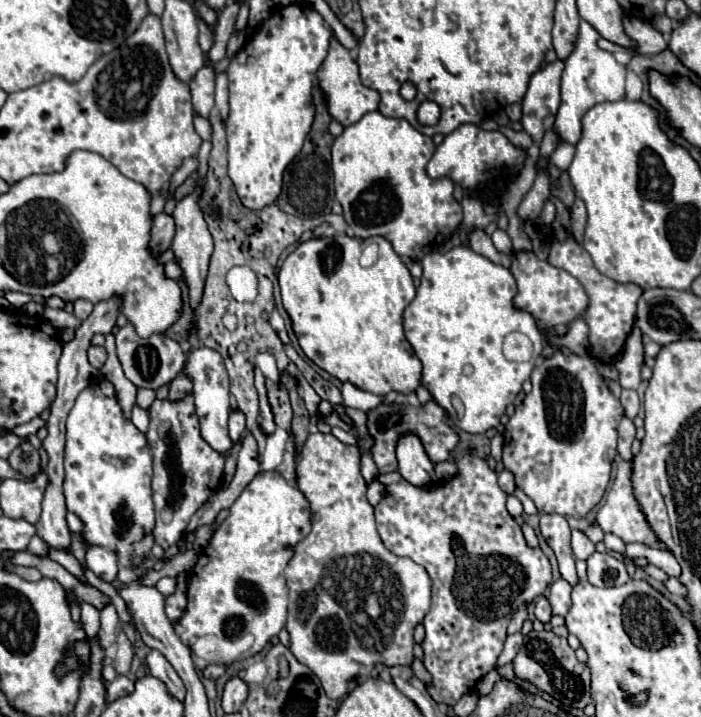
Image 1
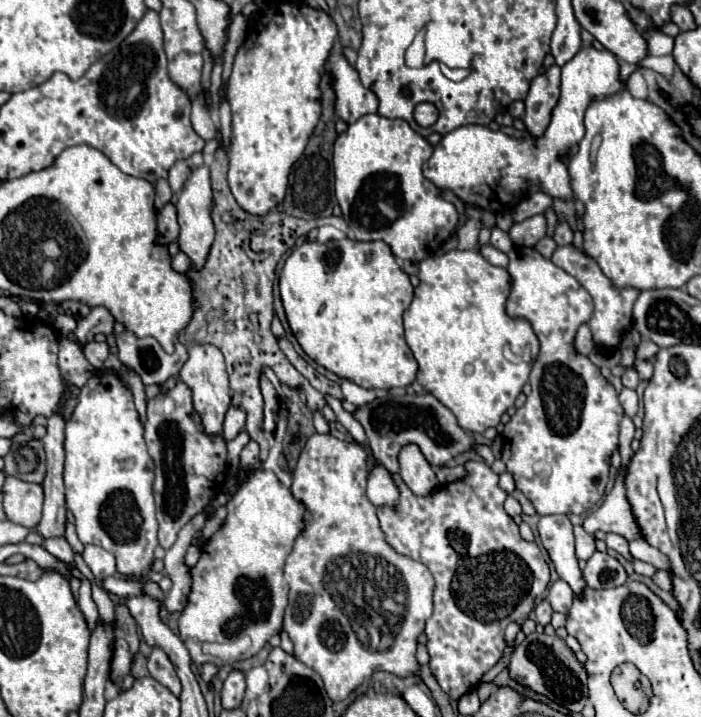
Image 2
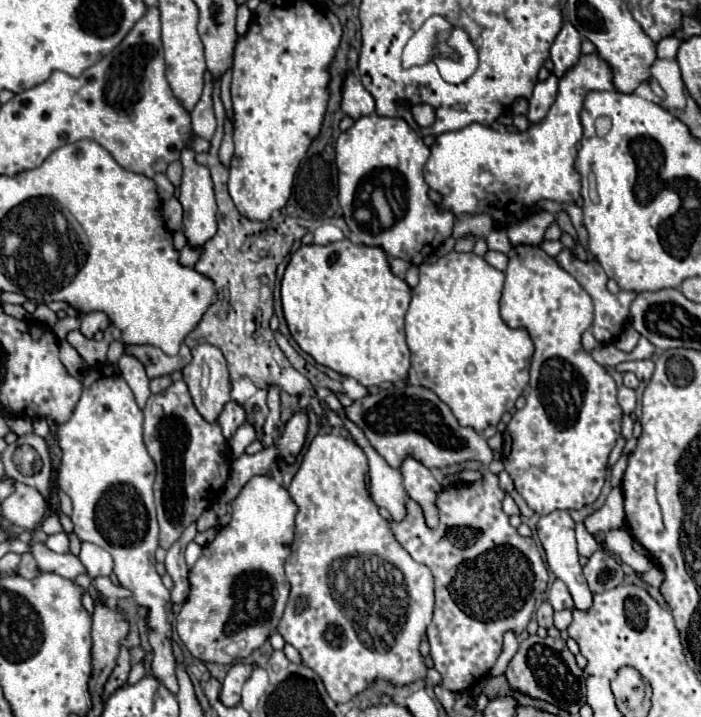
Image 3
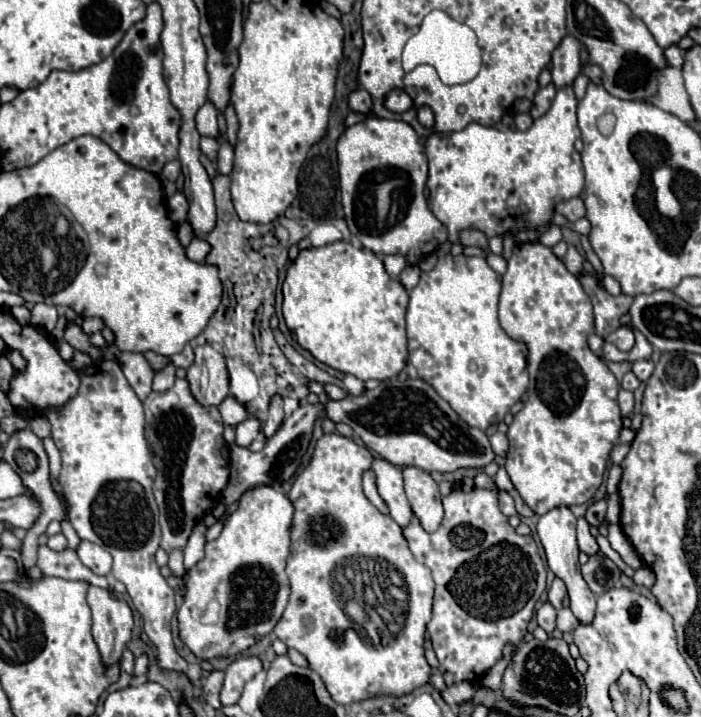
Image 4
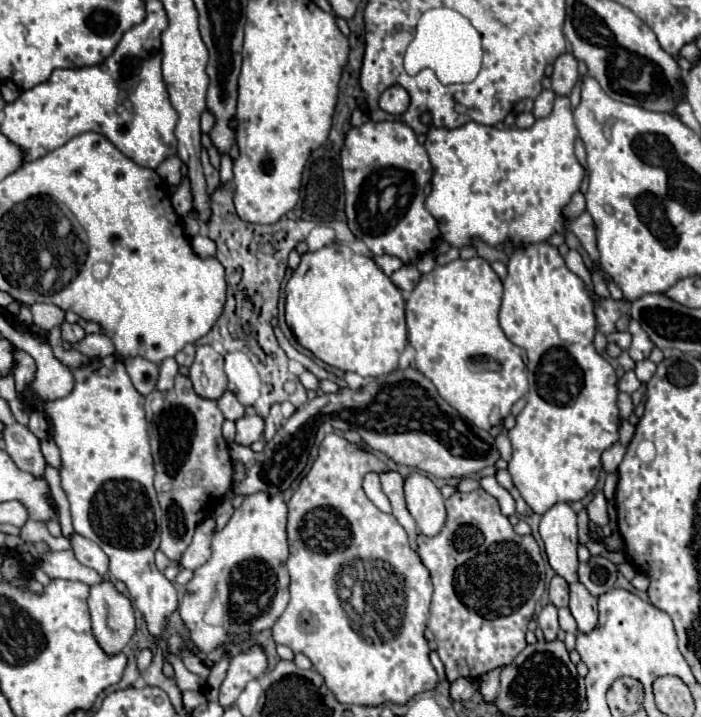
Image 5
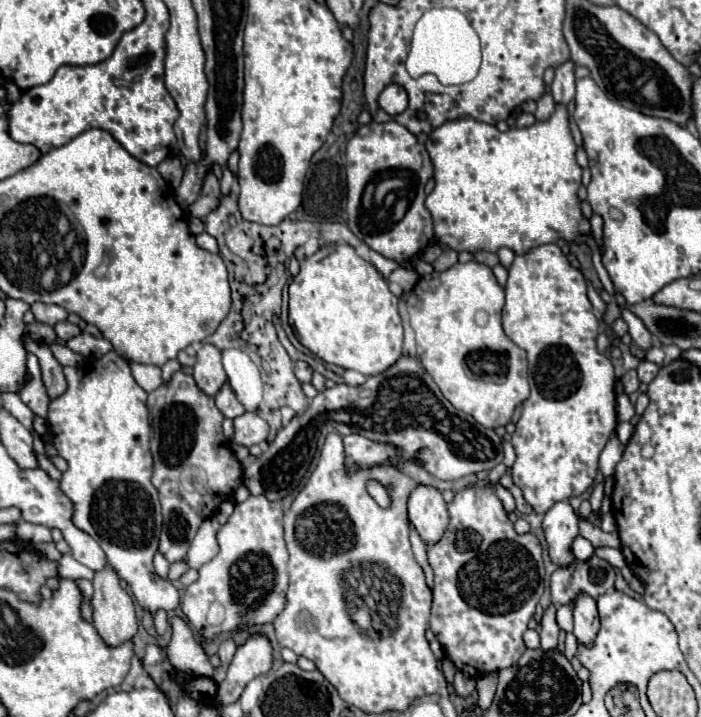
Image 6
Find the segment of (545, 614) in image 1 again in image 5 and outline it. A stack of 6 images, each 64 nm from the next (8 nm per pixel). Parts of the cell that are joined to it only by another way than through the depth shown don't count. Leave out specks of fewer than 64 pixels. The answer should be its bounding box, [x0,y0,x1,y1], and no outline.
[538,604,560,642]

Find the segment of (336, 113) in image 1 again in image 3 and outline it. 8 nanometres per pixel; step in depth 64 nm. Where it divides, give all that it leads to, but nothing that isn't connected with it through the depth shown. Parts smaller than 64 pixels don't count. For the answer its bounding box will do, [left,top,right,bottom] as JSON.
[342,74,376,120]

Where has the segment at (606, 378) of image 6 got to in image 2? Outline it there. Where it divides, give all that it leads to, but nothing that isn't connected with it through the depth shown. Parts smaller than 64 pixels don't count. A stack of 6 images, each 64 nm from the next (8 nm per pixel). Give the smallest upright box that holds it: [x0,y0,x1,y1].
[502,246,624,516]

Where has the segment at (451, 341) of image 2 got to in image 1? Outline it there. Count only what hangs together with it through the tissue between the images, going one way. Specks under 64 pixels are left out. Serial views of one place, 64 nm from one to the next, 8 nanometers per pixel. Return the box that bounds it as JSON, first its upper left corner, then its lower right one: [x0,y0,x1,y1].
[404,246,544,434]

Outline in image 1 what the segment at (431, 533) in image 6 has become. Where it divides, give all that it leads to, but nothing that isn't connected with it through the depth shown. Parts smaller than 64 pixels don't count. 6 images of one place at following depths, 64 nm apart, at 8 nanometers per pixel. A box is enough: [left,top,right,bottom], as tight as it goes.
[396,434,438,488]

